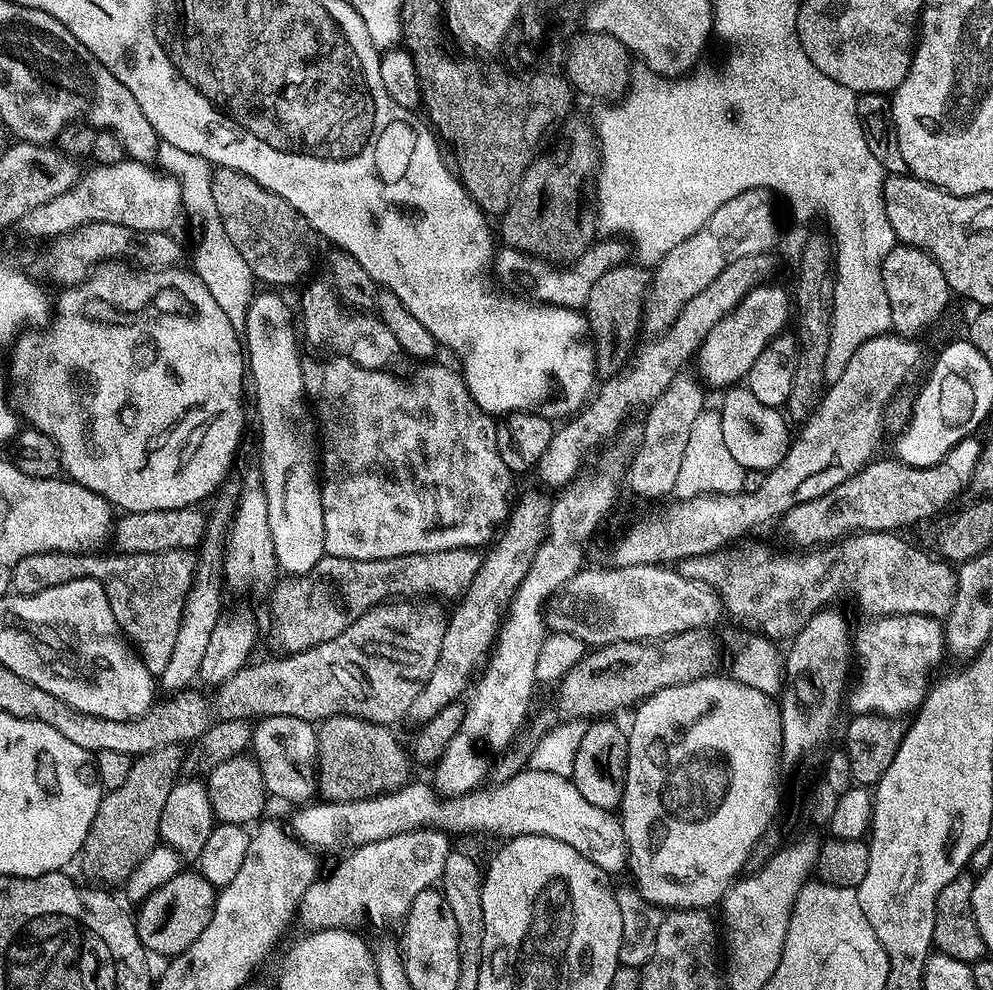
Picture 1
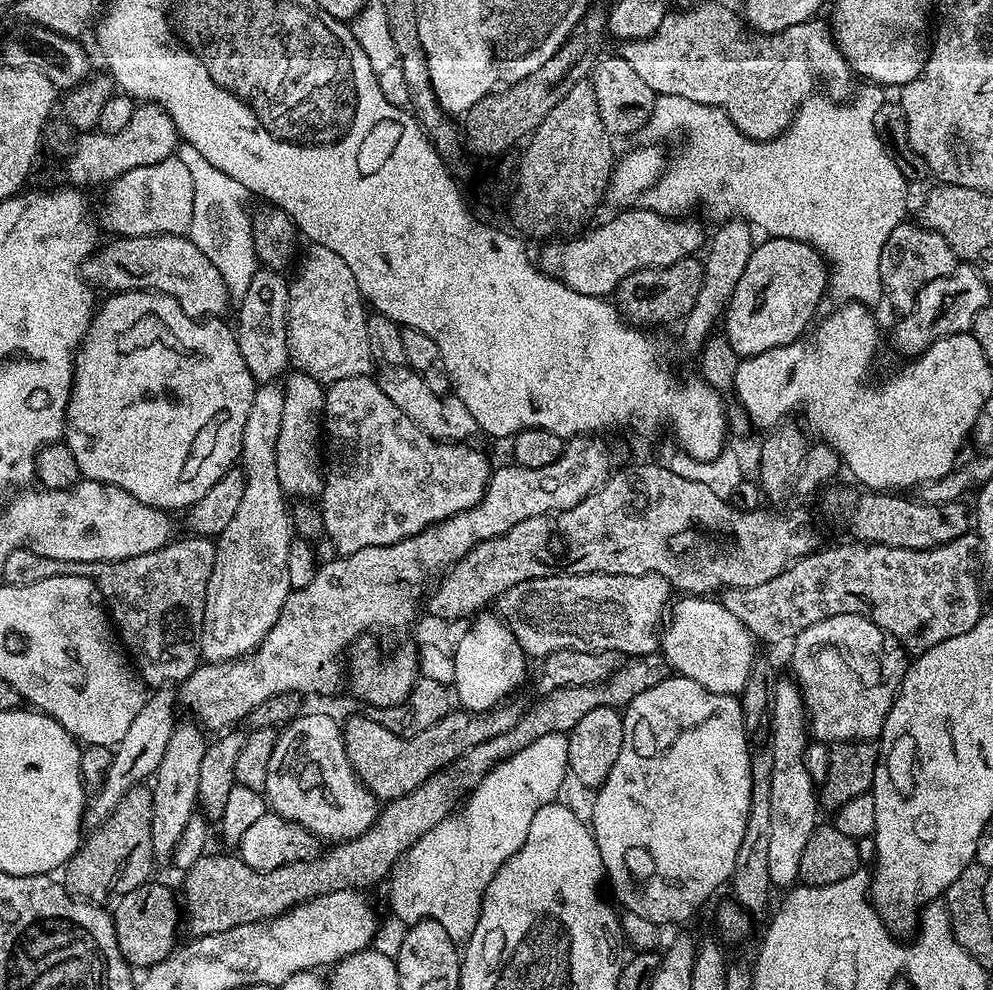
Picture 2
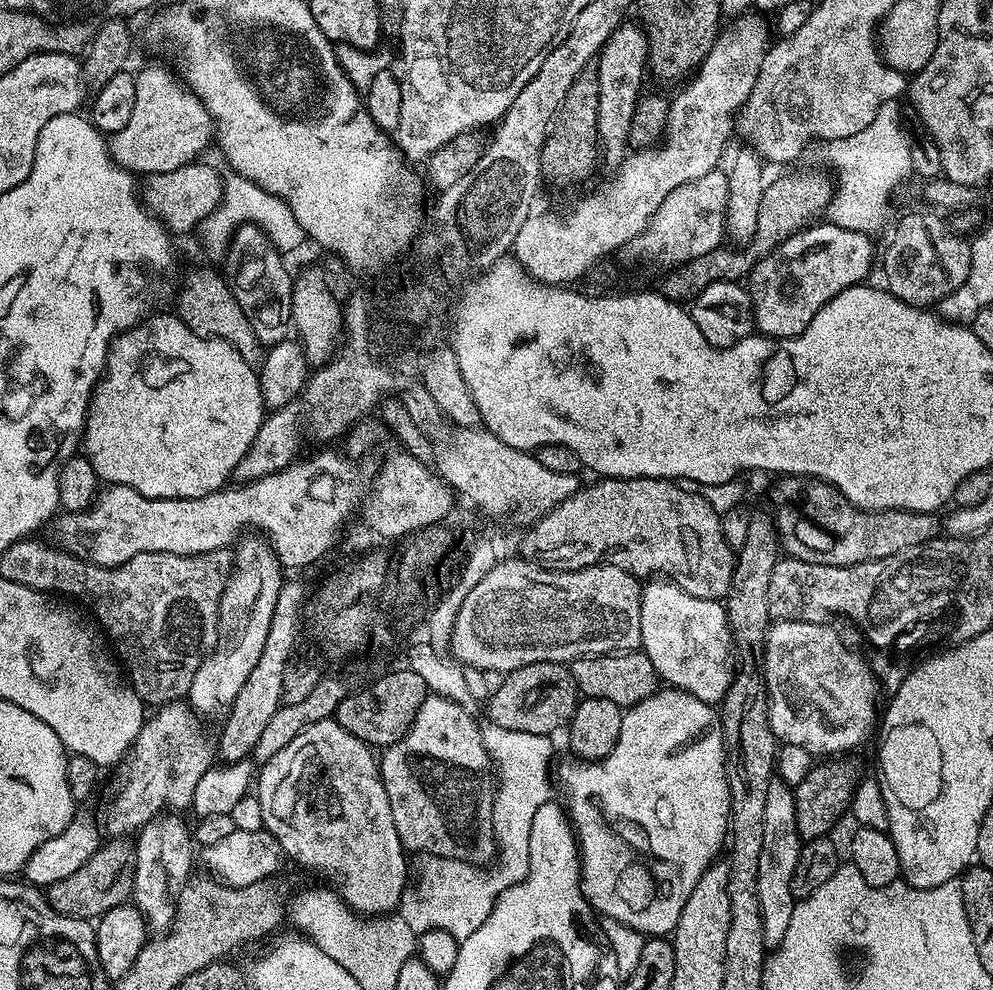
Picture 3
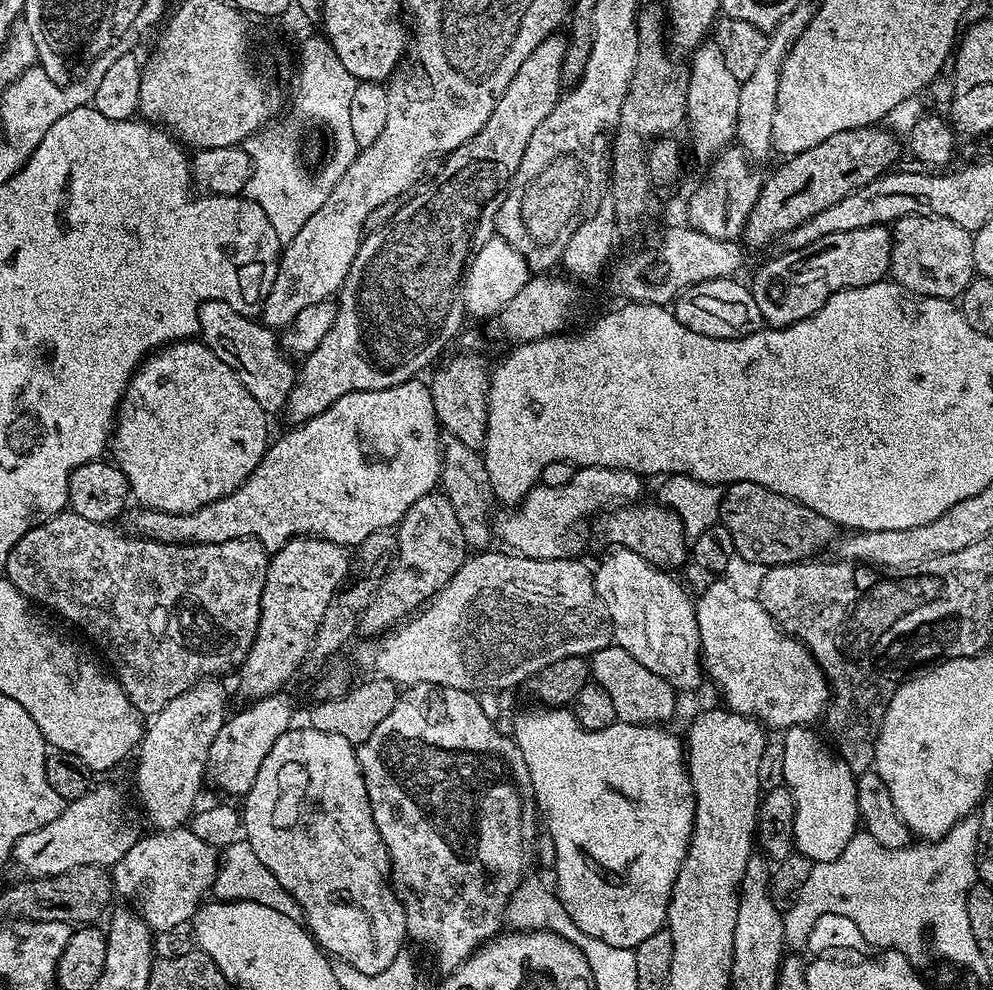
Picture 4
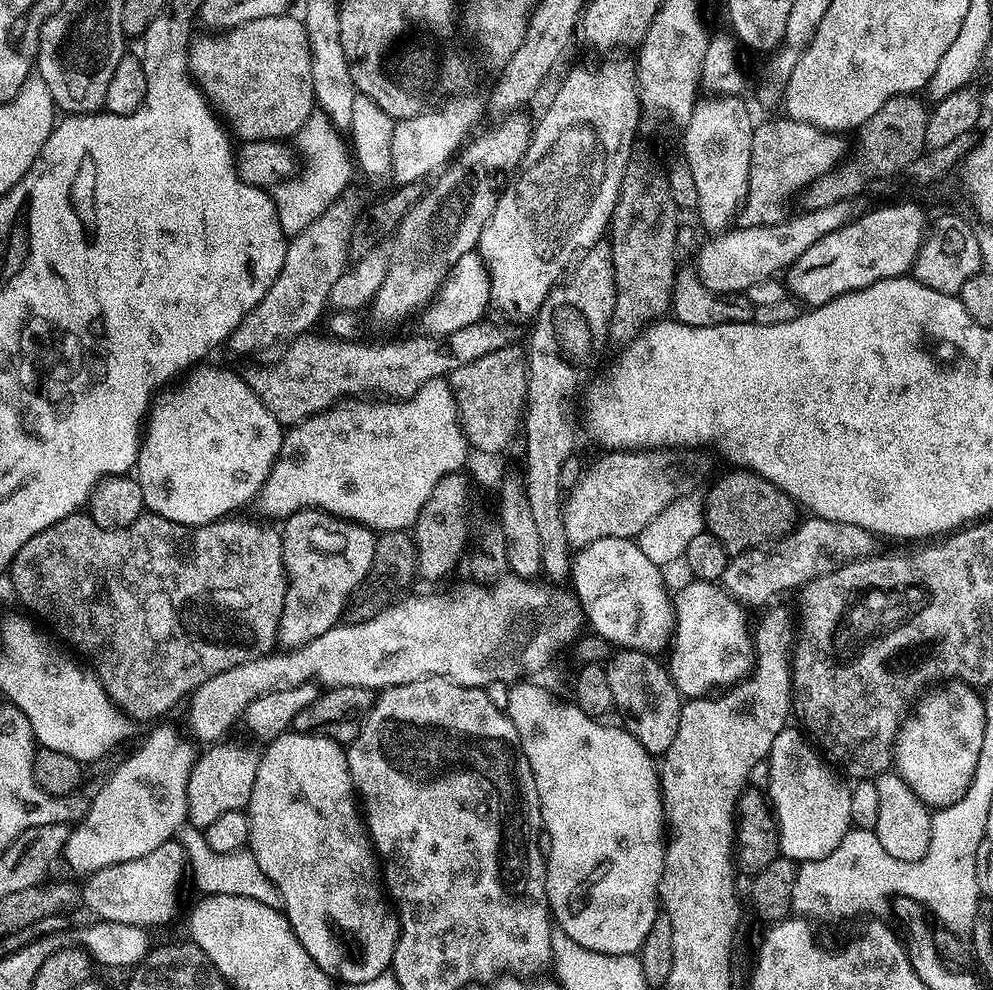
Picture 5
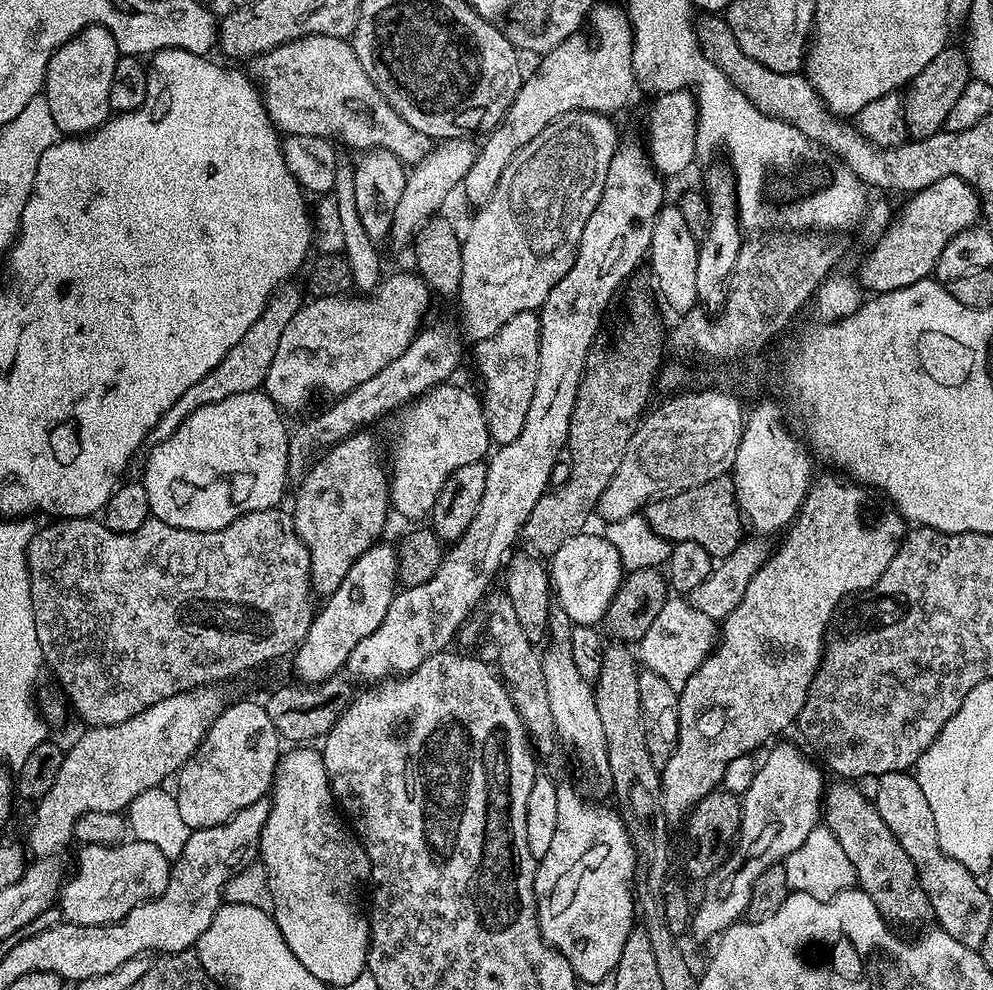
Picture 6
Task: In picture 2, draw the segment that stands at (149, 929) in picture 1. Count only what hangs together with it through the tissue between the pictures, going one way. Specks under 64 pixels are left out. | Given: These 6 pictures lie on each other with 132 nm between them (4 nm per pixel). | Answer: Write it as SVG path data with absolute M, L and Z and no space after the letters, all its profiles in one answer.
M149 882L120 897L112 921L124 961L133 969L147 970L172 955L177 947L176 931L182 928L182 904L177 893L175 896L166 885Z

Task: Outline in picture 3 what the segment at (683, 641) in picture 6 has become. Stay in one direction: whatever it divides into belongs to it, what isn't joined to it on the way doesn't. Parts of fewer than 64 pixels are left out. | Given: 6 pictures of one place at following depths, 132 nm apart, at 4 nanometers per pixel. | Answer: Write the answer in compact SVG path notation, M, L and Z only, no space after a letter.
M776 620L767 625L764 633L764 692L766 693L766 707L768 710L768 725L777 741L784 744L793 744L794 746L802 746L811 754L817 752L834 752L830 754L844 754L847 748L856 748L868 736L868 731L873 728L878 720L878 708L876 712L876 688L878 689L878 681L872 675L872 669L865 657L860 656L856 652L851 652L850 649L844 645L844 640L838 633L832 629L831 623L825 622L823 624L811 624L805 620Z

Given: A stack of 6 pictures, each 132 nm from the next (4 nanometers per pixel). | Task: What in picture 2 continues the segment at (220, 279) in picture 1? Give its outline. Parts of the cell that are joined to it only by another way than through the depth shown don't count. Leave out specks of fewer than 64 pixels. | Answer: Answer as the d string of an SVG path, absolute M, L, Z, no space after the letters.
M181 143L177 147L176 159L185 163L194 185L194 211L186 234L194 246L217 267L222 280L226 282L229 297L241 300L255 279L253 273L248 274L248 263L254 260L250 247L253 221L245 208L250 201L250 193L229 175L220 174L216 166L206 162L206 158L189 144Z

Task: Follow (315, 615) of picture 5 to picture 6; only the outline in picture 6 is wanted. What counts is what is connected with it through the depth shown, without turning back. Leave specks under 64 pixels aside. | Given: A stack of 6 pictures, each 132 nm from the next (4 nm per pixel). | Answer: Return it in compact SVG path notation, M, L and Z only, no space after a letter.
M361 430L347 436L333 448L323 453L324 460L317 459L303 477L296 494L296 505L290 508L294 530L310 554L312 591L317 597L327 598L338 589L354 562L381 539L390 516L390 472L386 460L380 457L380 444L371 436L371 431Z

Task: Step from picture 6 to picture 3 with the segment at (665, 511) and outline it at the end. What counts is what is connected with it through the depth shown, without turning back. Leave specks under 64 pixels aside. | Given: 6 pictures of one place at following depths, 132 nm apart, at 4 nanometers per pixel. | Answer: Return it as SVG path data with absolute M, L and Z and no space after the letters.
M784 476L777 480L780 481L768 492L772 499L770 517L785 557L822 566L846 566L848 569L872 566L899 552L919 548L937 535L938 520L931 512L903 512L897 508L883 508L881 512L874 512L854 506L836 488L823 484L821 480L798 476Z

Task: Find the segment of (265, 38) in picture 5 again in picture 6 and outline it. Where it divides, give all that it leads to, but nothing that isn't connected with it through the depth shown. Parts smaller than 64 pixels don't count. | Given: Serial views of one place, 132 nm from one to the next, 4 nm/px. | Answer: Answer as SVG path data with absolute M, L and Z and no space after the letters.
M303 36L297 40L286 42L260 56L253 56L250 61L250 75L264 97L264 105L272 125L288 136L340 136L341 145L349 144L359 150L381 148L390 150L406 166L421 164L434 147L434 141L426 134L414 130L394 106L386 100L370 82L370 74L362 70L362 62L358 62L358 54L354 54L351 43L345 38L333 36Z

